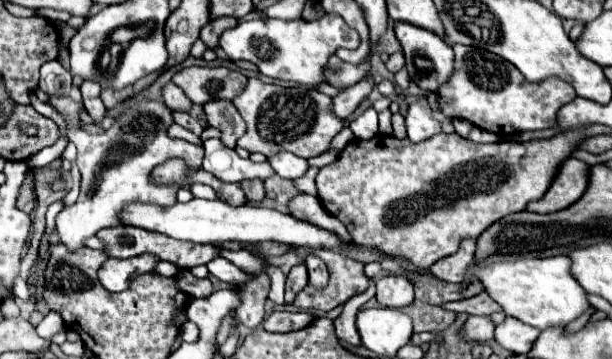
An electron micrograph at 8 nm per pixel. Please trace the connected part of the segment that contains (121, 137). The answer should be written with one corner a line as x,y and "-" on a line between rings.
142,101
122,113
116,123
102,135
90,135
80,127
70,129
70,141
78,149
76,165
82,173
80,183
80,197
78,201
60,211
56,217
56,233
60,243
66,245
68,251
78,251
86,239
94,237
102,227
116,227
122,225
122,209
134,201
152,203
158,207
170,207
176,203
178,185
152,185
148,181
150,171
170,159
180,157
190,167
200,167
204,157
204,147
192,145
184,139
172,139
166,135
168,125
172,125
172,111
166,109
164,103
156,101

